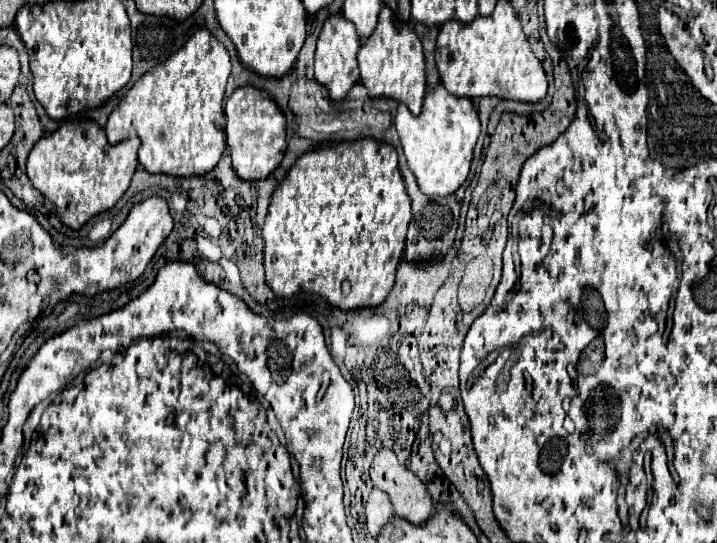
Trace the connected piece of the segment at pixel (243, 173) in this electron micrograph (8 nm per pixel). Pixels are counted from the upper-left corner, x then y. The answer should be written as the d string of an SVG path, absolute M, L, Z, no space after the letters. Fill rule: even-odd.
M242 86L226 100L226 144L230 148L232 166L242 180L262 180L268 178L284 158L286 150L286 120L274 100L268 94Z

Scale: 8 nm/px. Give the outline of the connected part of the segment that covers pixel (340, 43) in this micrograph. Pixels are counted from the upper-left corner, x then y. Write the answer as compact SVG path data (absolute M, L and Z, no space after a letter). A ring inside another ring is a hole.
M340 14L330 16L322 26L322 32L318 36L318 48L316 48L316 82L328 90L330 100L342 100L348 94L348 90L360 80L358 78L360 70L356 62L358 50L360 50L360 38L352 22L348 22Z

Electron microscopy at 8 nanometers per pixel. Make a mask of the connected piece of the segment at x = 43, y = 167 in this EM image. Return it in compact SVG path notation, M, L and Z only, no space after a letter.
M80 120L80 122L64 122L56 132L46 134L36 142L28 156L28 178L34 184L34 188L54 204L56 214L62 224L66 224L72 230L80 230L92 216L110 210L128 190L132 174L136 172L138 158L136 152L140 148L140 140L126 140L122 144L112 146L106 140L106 132L92 120Z

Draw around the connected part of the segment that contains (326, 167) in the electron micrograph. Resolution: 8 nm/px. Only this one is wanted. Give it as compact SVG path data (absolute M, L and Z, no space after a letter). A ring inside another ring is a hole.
M362 138L310 150L296 160L284 182L280 182L272 194L262 228L266 284L282 298L312 292L342 310L376 308L394 286L394 274L402 260L410 218L410 198L398 170L398 154L390 144ZM344 282L350 284L348 294L342 292Z

